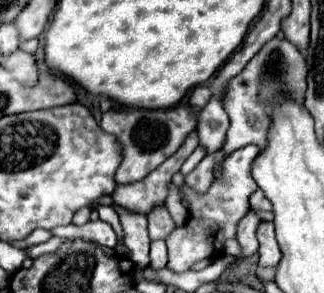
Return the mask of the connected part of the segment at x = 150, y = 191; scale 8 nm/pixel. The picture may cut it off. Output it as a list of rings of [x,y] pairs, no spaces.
[[[190,132],[178,152],[170,156],[164,164],[160,164],[154,172],[150,172],[146,178],[134,184],[116,184],[112,192],[114,204],[136,214],[148,214],[152,208],[164,204],[172,176],[180,170],[180,166],[186,162],[186,158],[194,152],[196,146],[198,136],[196,132]]]

